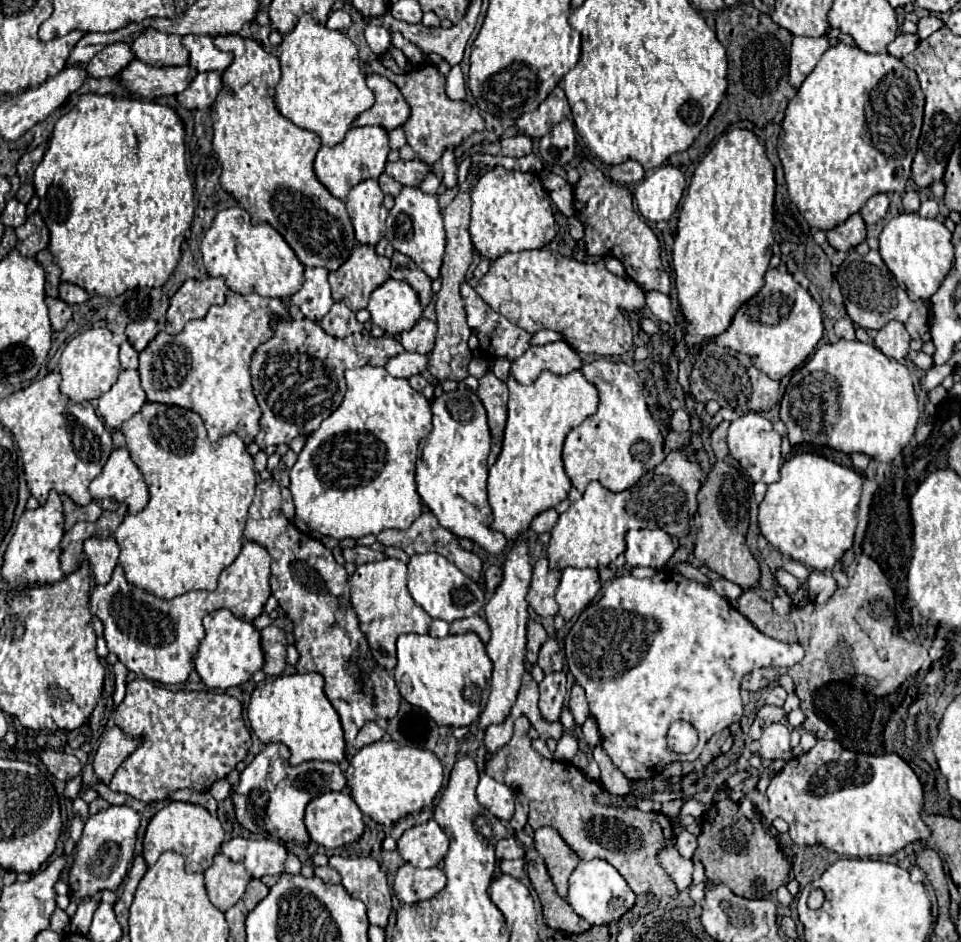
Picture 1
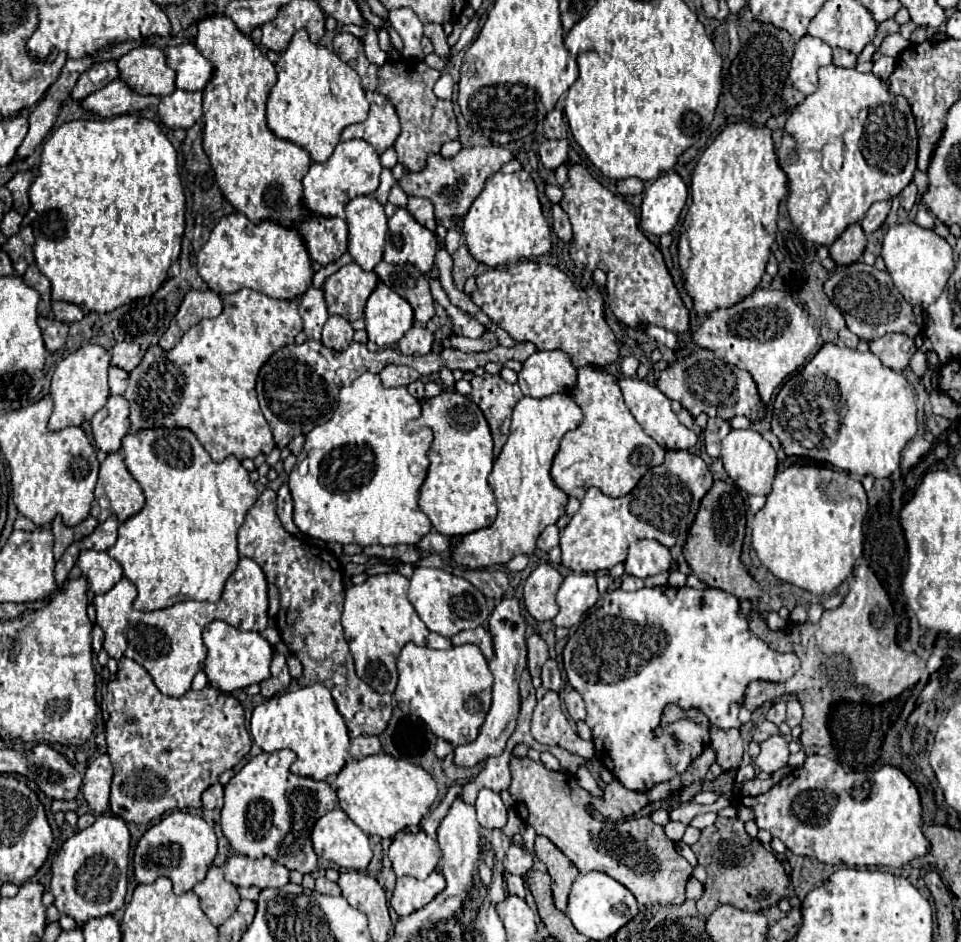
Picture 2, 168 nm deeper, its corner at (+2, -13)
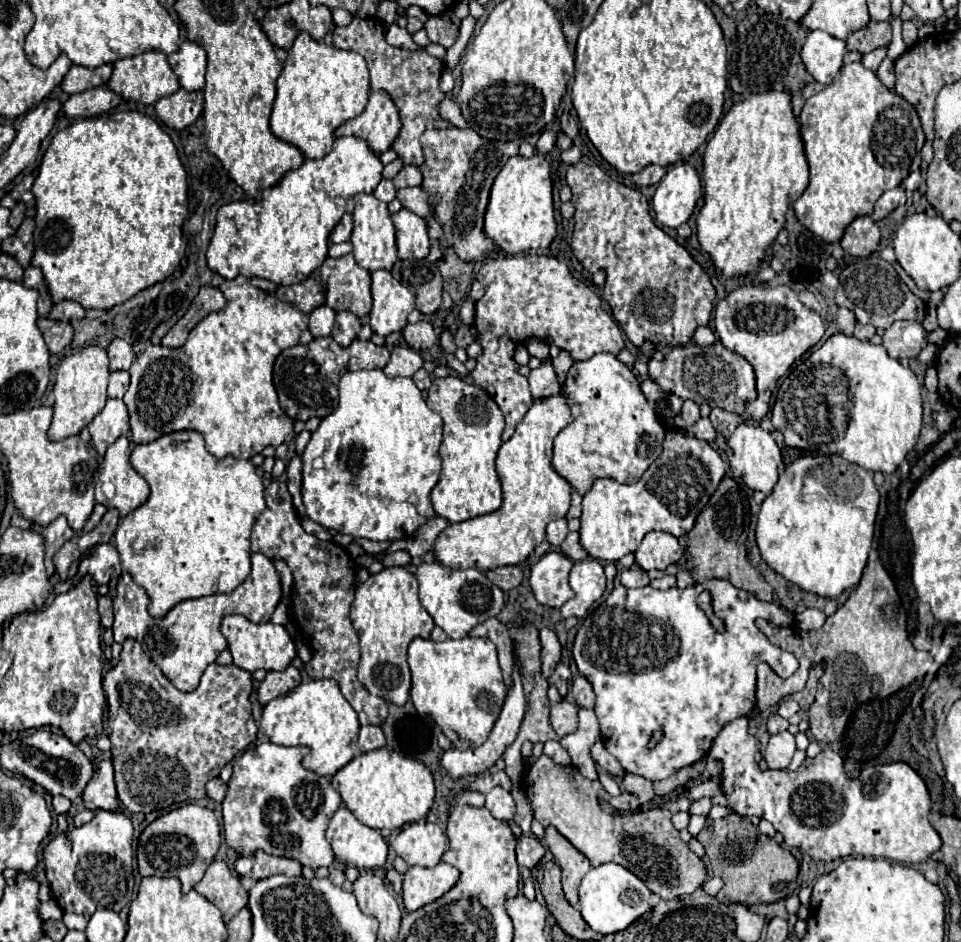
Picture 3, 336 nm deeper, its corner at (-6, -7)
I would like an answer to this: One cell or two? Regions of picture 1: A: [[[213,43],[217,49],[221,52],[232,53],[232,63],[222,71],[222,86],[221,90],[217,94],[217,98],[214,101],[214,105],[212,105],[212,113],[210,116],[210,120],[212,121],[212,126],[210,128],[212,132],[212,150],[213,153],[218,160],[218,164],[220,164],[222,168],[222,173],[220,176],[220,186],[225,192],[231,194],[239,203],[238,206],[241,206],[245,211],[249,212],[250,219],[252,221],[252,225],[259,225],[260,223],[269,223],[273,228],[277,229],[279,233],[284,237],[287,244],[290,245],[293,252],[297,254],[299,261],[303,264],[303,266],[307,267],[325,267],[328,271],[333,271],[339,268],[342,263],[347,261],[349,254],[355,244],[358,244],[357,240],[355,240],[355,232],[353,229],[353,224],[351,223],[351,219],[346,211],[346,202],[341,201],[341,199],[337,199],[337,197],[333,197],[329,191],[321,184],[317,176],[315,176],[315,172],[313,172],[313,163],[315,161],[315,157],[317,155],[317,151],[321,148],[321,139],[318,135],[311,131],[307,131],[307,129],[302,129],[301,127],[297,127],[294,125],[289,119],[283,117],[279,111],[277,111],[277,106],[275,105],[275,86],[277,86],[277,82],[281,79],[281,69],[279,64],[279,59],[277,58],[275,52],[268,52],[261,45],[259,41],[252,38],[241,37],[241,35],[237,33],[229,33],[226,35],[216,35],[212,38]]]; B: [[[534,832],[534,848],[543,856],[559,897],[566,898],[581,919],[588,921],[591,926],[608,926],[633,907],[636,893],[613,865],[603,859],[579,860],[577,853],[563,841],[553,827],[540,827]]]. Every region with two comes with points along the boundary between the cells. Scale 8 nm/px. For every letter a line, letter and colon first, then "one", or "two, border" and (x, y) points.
A: one
B: two, border (580, 860), (568, 878), (566, 897)

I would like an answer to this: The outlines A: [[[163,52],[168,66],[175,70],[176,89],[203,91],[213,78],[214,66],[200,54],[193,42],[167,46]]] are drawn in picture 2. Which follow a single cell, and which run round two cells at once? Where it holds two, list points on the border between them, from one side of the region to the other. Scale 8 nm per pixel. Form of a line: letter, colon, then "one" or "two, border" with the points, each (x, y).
A: one

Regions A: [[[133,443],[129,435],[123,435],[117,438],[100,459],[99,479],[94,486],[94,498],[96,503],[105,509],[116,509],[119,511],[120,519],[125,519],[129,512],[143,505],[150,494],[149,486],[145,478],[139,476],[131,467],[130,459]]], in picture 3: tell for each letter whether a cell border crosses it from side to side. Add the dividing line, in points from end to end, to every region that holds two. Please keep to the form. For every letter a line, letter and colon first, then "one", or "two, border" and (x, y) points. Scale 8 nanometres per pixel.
A: one

